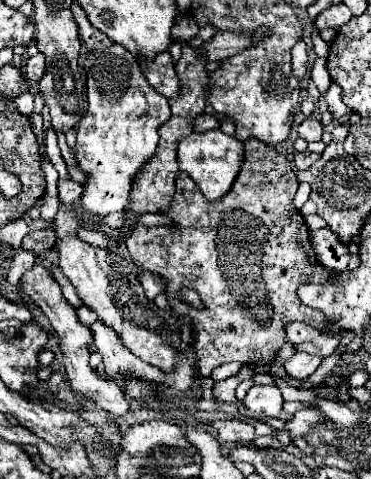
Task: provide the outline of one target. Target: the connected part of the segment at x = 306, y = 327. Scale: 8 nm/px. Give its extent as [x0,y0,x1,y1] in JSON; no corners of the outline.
[286,322,322,344]

